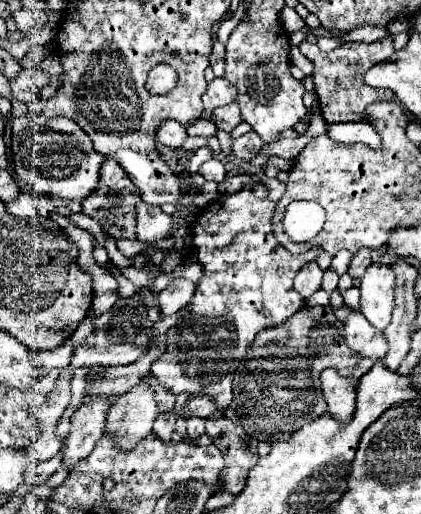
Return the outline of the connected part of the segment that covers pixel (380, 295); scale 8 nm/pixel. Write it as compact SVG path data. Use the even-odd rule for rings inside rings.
M370 265L360 283L360 313L384 331L394 307L394 271L390 265Z

